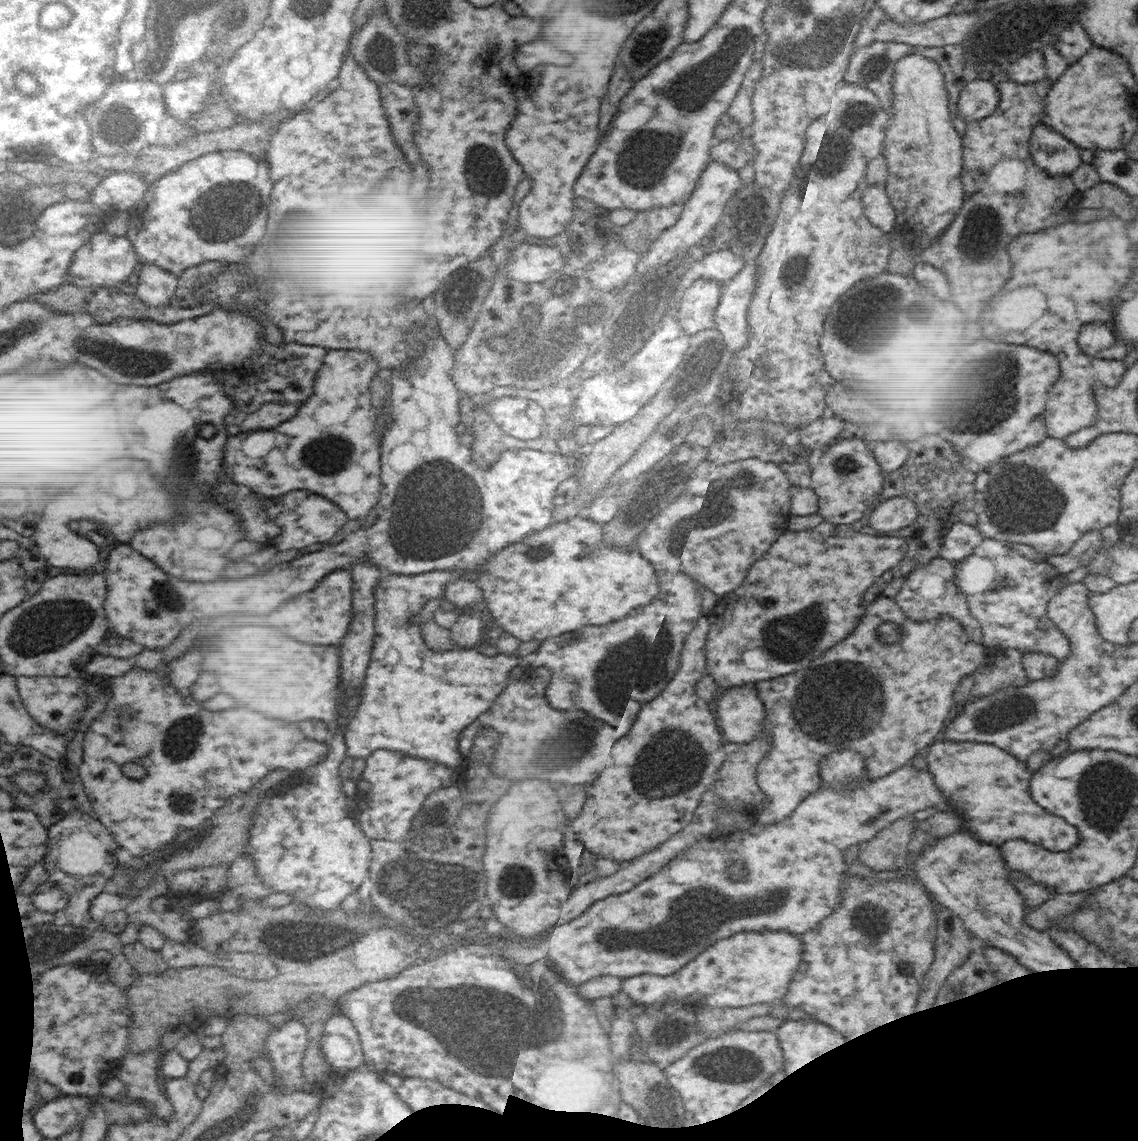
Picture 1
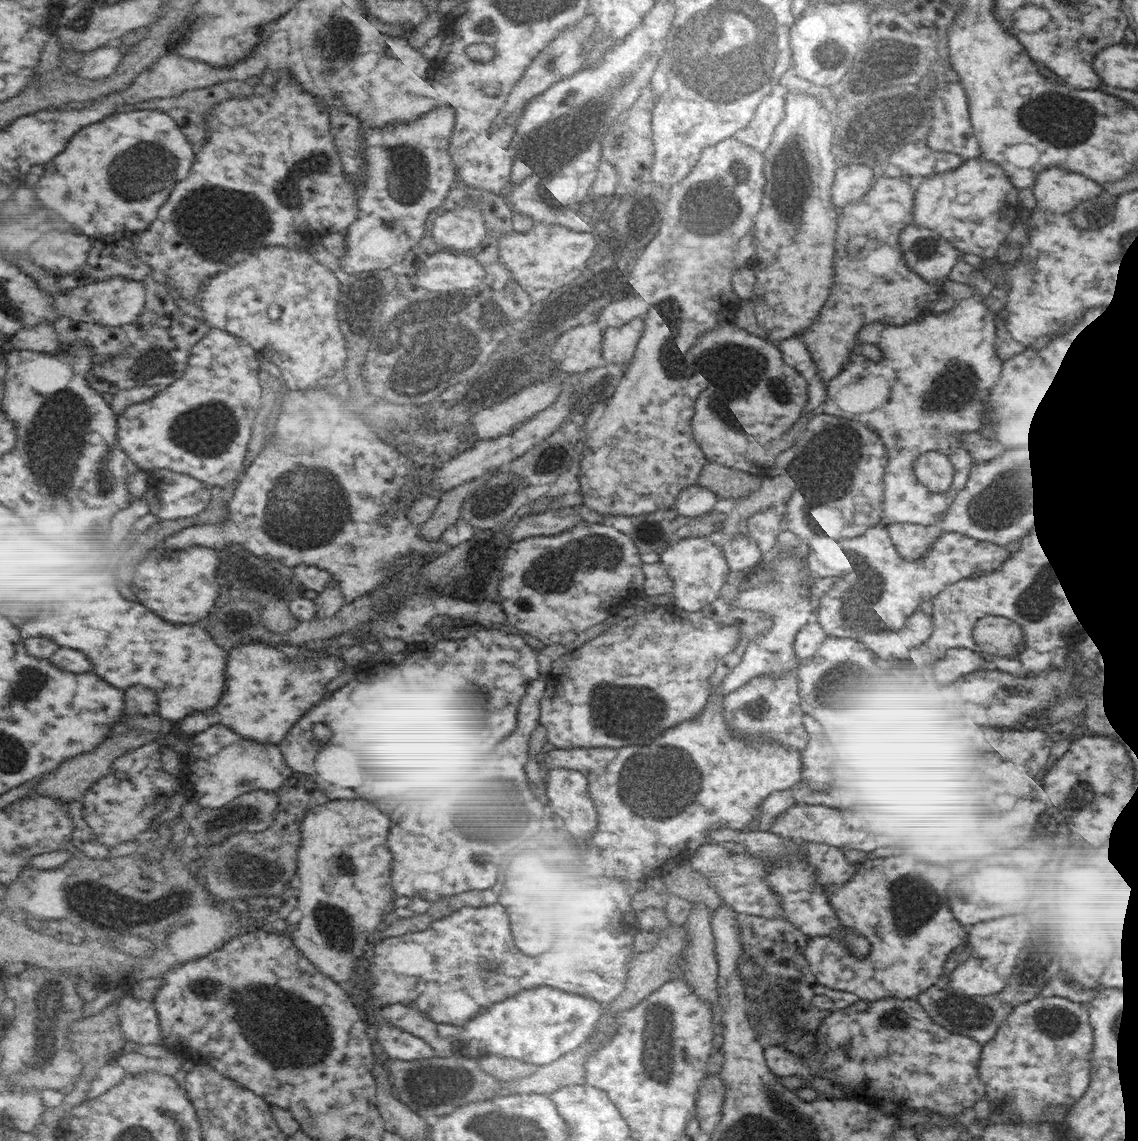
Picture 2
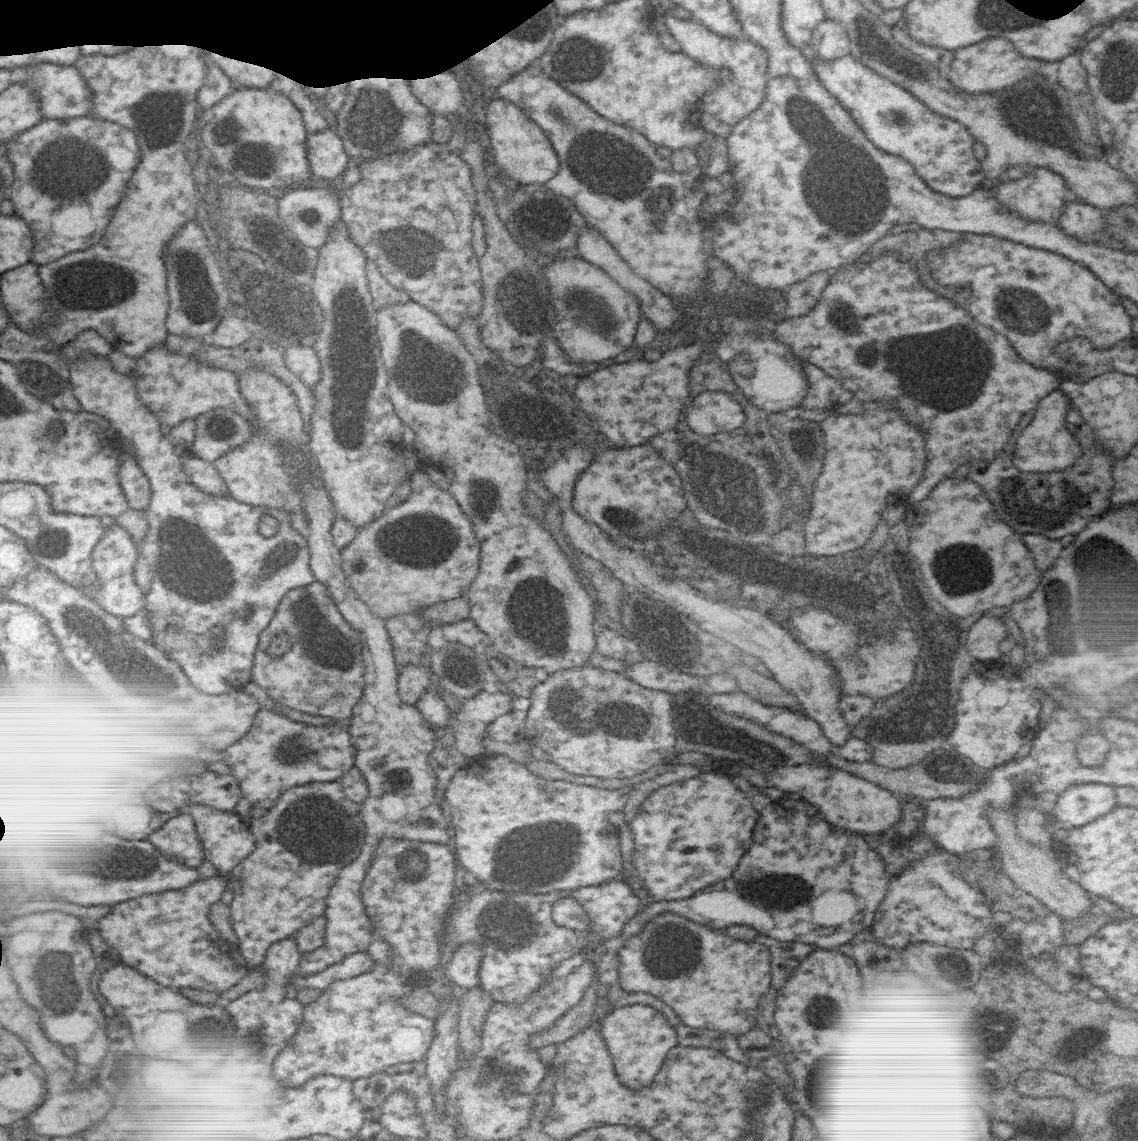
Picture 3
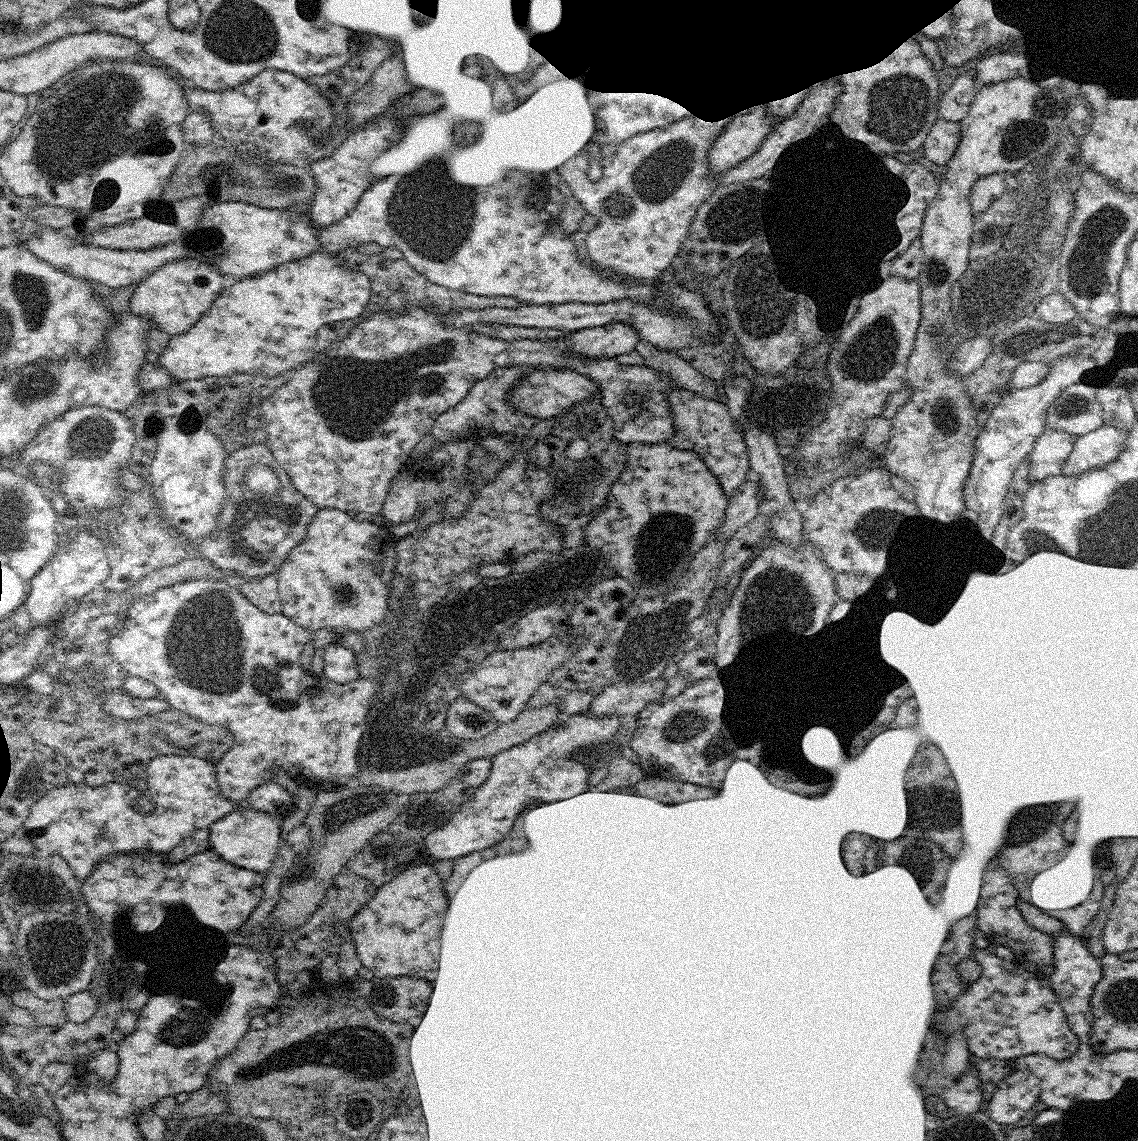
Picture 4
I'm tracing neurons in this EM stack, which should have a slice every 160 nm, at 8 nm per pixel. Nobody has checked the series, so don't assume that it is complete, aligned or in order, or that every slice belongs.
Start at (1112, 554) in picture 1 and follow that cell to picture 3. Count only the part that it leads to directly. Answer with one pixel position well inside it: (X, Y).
(176, 839)

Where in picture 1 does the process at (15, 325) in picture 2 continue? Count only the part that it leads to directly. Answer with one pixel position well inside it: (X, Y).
(27, 336)

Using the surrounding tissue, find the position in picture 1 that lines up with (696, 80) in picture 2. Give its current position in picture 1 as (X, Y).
(787, 57)

